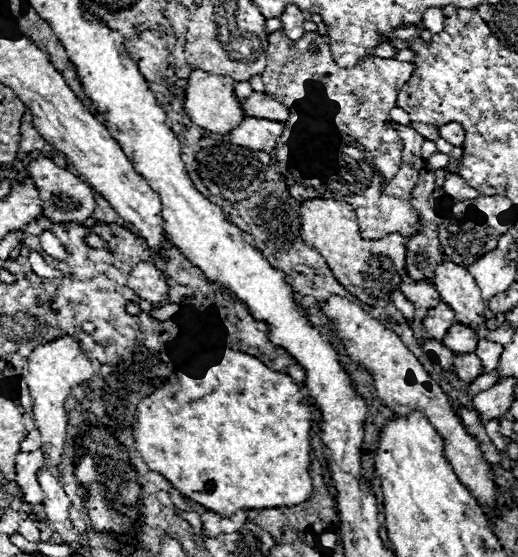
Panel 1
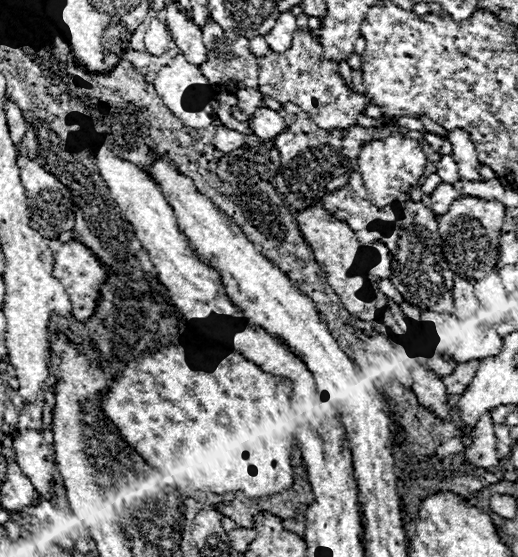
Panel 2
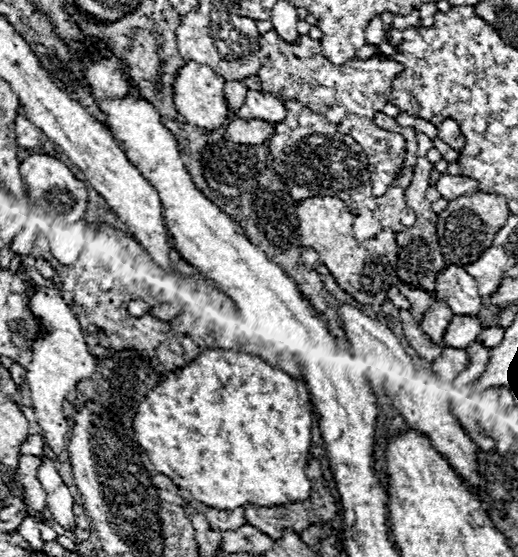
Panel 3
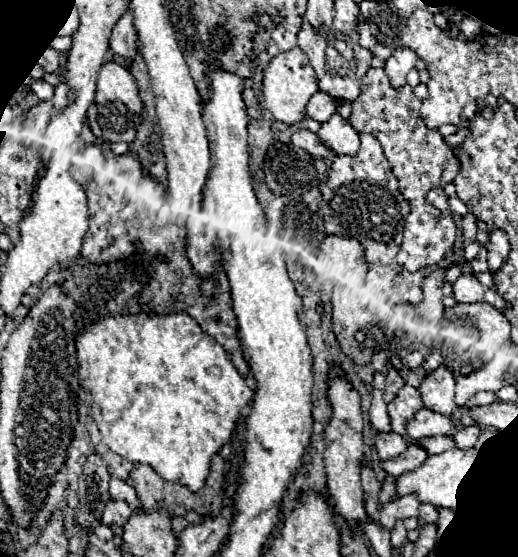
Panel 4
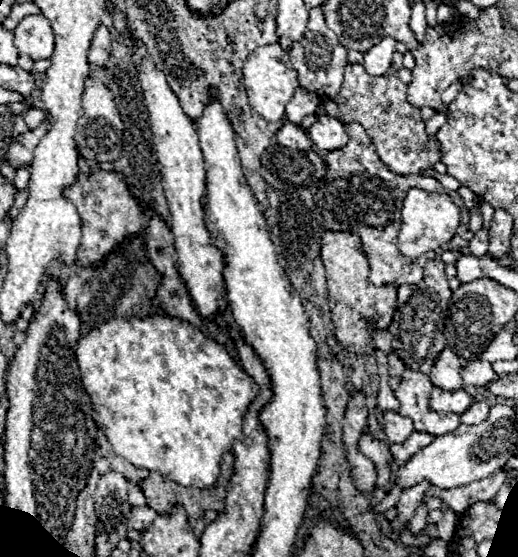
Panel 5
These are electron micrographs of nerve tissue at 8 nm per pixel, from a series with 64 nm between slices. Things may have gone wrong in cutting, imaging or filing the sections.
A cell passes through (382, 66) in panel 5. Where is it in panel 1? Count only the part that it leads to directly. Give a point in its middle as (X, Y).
(293, 18)

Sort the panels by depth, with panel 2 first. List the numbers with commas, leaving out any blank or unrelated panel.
2, 5, 4, 3, 1

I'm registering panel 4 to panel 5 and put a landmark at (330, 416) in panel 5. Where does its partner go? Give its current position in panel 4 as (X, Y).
(319, 425)

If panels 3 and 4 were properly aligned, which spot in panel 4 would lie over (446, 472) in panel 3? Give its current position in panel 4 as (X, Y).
(335, 536)

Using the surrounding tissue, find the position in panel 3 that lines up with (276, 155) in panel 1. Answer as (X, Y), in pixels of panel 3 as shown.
(272, 153)

